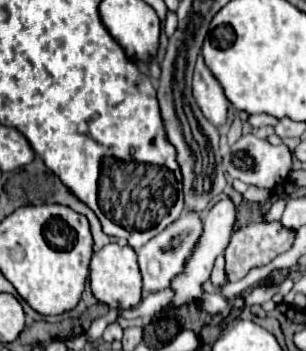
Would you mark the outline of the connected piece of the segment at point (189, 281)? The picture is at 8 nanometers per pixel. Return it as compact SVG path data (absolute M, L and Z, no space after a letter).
M224 199L220 203L216 203L206 219L204 219L204 227L202 227L202 235L198 239L198 245L192 249L192 255L188 257L182 273L178 273L172 283L170 283L170 289L174 291L174 297L172 301L168 303L168 307L180 307L180 305L190 305L194 301L200 301L202 297L202 285L210 279L210 273L212 273L212 267L214 267L214 261L220 253L224 253L224 249L228 247L228 241L230 241L230 235L234 231L234 221L236 221L236 205L230 201L230 199Z

